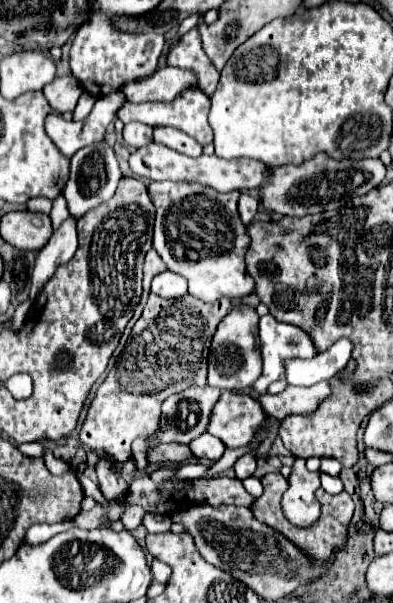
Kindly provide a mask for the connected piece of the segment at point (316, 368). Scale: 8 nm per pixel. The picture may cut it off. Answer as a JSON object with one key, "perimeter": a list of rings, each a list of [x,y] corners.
{"perimeter":[[[338,339],[328,351],[322,351],[314,359],[288,359],[286,381],[290,385],[314,385],[318,381],[334,377],[342,367],[346,367],[352,355],[352,341]]]}

